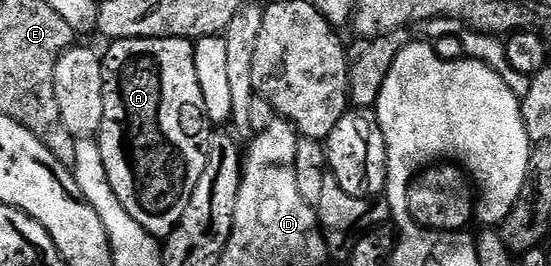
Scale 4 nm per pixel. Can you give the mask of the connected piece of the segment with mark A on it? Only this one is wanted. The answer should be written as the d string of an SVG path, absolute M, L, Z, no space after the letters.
M118 38L108 43L109 51L104 51L101 67L103 68L103 124L95 141L103 152L103 164L107 168L107 180L111 180L111 188L115 188L115 196L119 196L119 204L131 212L131 217L139 220L147 232L158 236L168 236L183 220L183 212L187 212L187 204L191 204L191 192L195 192L195 184L199 184L199 176L203 176L203 168L207 168L209 155L209 139L211 123L205 105L203 92L199 92L199 76L195 76L195 60L193 59L194 43L188 38Z

